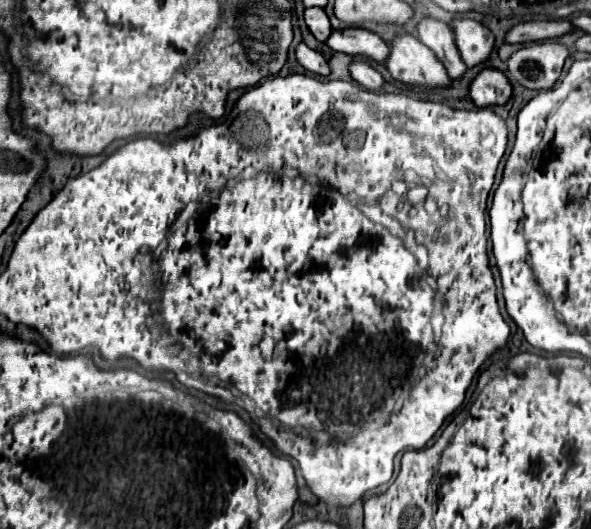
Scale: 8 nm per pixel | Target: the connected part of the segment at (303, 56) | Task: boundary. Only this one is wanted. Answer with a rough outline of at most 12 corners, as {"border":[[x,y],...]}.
{"border":[[298,45],[296,57],[304,69],[322,77],[330,75],[324,55]]}

